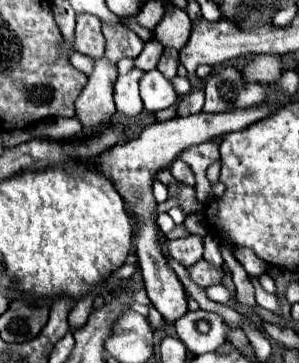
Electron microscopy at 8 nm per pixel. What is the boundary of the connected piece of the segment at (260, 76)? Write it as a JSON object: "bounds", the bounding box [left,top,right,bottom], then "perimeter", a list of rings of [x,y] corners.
{"bounds":[243,53,283,85],"perimeter":[[[261,53],[243,69],[243,73],[247,75],[249,81],[257,81],[261,85],[275,83],[283,75],[283,59],[281,55]]]}

